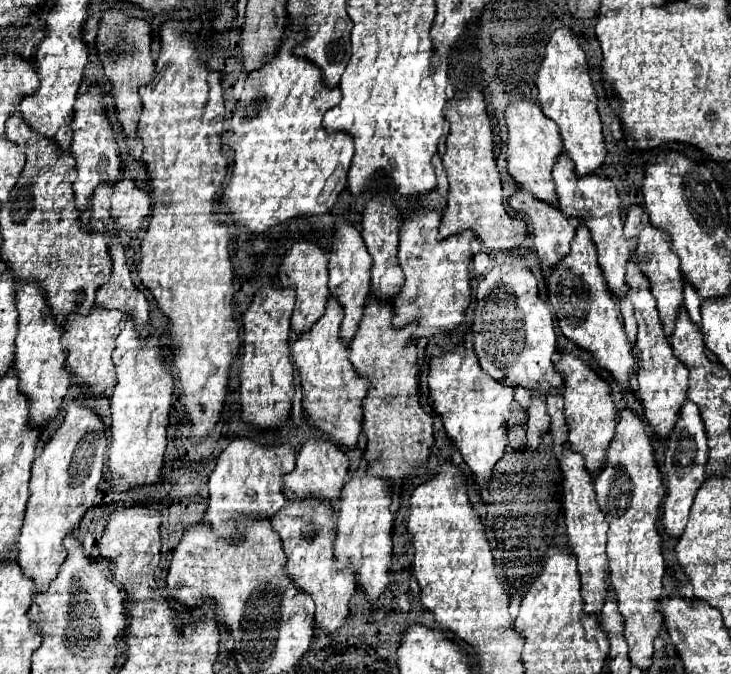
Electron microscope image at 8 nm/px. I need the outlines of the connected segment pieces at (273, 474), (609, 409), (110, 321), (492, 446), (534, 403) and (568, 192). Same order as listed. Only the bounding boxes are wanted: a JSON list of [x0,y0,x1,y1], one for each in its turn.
[[205,437,295,539],[555,353,617,473],[63,303,125,395],[429,345,513,487],[526,389,551,449],[553,153,633,295]]

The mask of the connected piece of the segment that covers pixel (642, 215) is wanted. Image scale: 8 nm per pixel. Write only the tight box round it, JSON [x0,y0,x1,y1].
[625,205,683,337]

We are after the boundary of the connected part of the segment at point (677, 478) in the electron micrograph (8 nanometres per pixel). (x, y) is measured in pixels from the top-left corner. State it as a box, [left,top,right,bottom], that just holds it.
[663,399,707,537]

